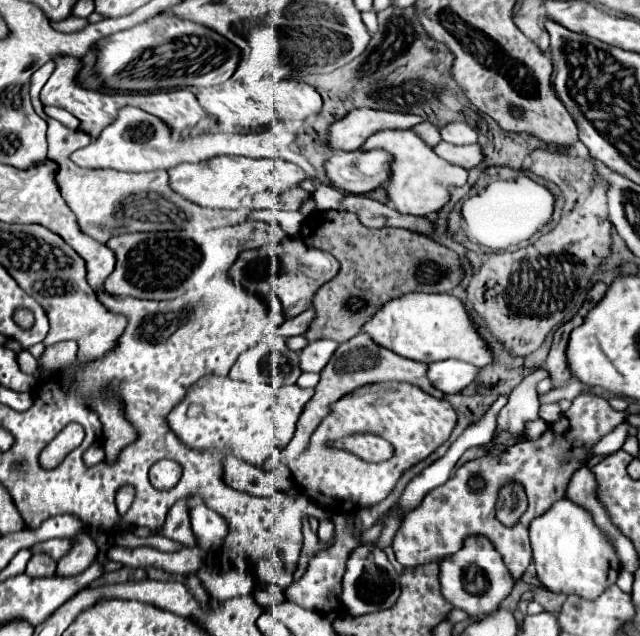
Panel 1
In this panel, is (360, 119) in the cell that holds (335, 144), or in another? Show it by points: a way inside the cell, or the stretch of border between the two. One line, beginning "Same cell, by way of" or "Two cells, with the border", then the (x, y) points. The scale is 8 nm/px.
Same cell, by way of (348, 131)

